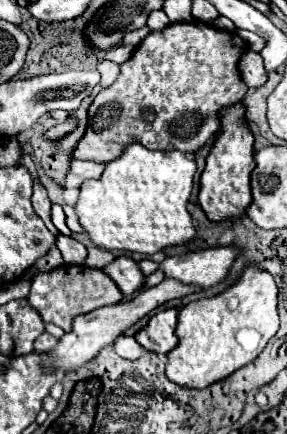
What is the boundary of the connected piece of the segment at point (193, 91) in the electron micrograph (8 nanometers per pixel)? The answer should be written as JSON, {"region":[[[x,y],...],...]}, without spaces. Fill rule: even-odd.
{"region":[[[192,21],[192,23],[170,23],[166,29],[162,31],[152,31],[132,53],[132,57],[120,65],[120,77],[106,89],[102,89],[92,105],[90,105],[90,121],[88,121],[88,129],[84,133],[84,137],[78,141],[78,145],[74,147],[72,151],[72,159],[86,159],[86,161],[96,161],[96,163],[108,163],[112,159],[116,159],[120,155],[120,151],[128,145],[128,143],[142,143],[144,147],[148,149],[160,149],[160,151],[168,151],[168,149],[178,149],[182,153],[196,153],[216,131],[218,131],[218,107],[220,105],[232,105],[232,103],[238,103],[244,99],[248,87],[244,85],[240,73],[238,73],[238,59],[246,53],[246,43],[238,37],[238,35],[232,35],[232,33],[226,33],[226,31],[218,31],[206,23],[198,23],[198,21]]]}

